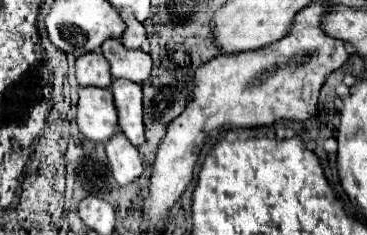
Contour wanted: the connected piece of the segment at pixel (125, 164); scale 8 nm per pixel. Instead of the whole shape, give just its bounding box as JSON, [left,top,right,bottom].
[105,132,143,186]

